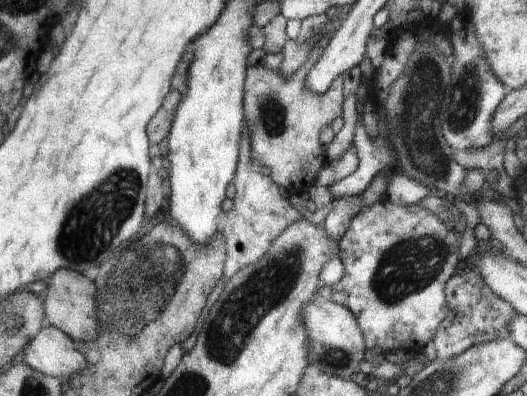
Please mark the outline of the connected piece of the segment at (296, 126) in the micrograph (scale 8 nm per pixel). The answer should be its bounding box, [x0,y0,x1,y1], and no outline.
[246,35,344,195]

